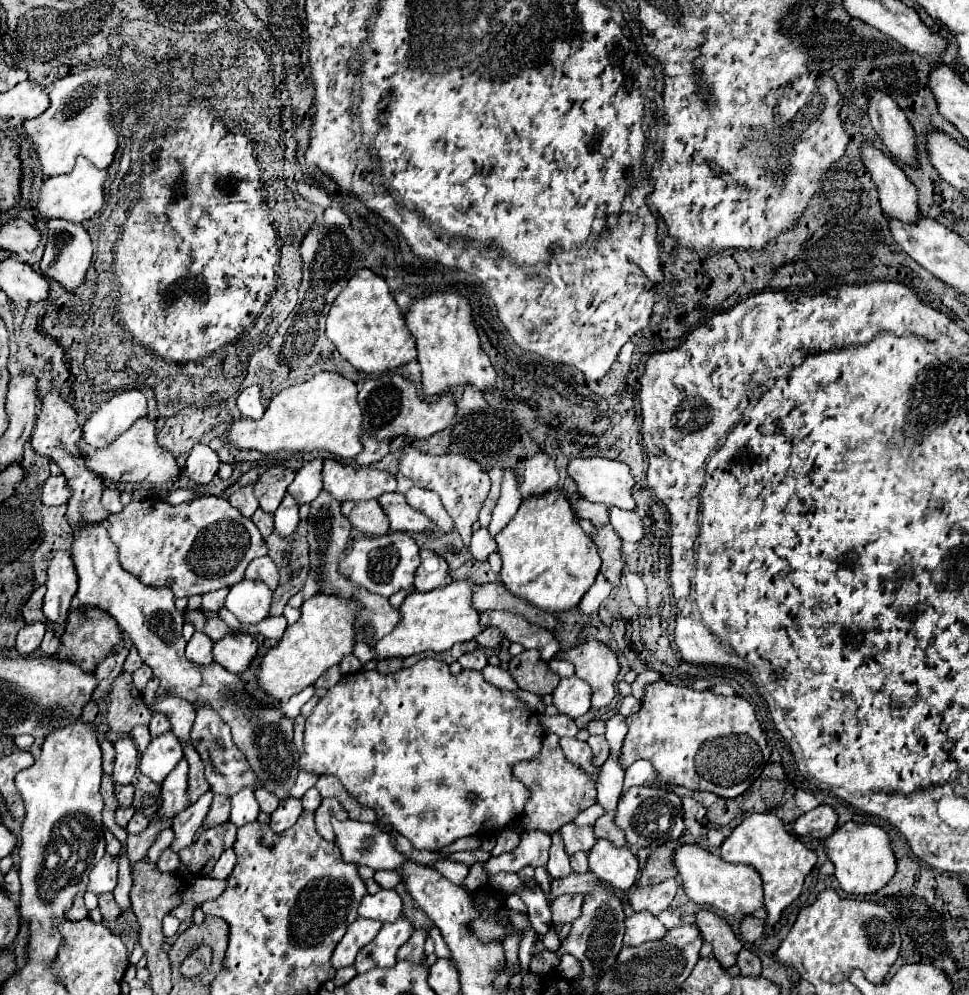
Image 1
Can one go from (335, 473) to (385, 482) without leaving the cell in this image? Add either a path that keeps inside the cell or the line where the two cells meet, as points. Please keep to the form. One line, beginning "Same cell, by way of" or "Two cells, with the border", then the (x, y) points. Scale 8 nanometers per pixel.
Same cell, by way of (359, 480)

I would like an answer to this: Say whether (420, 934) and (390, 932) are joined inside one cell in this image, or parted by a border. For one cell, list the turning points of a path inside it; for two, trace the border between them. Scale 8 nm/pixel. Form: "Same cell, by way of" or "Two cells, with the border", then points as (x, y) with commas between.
Two cells, with the border (396, 960), (397, 951), (409, 940), (409, 937), (411, 937), (411, 935), (413, 934), (414, 929)

